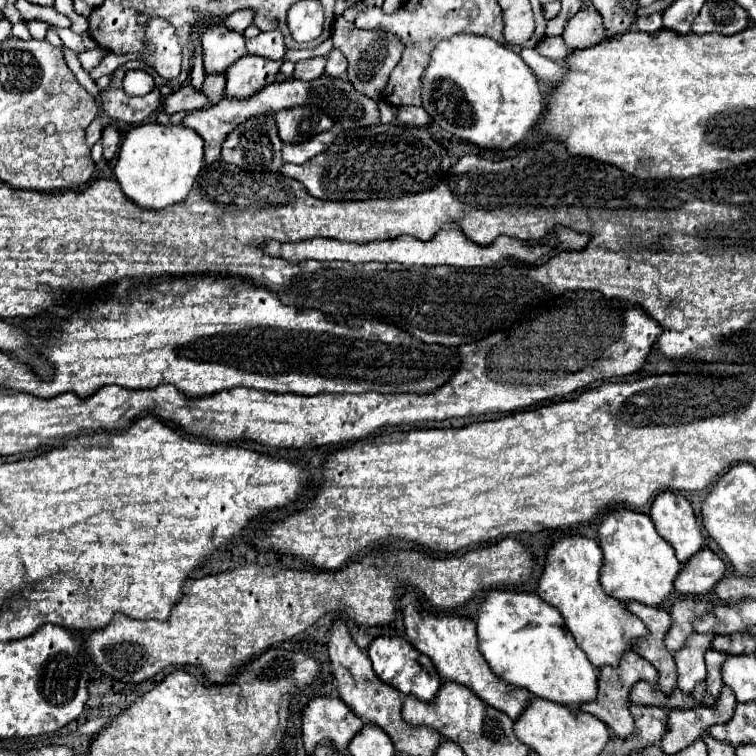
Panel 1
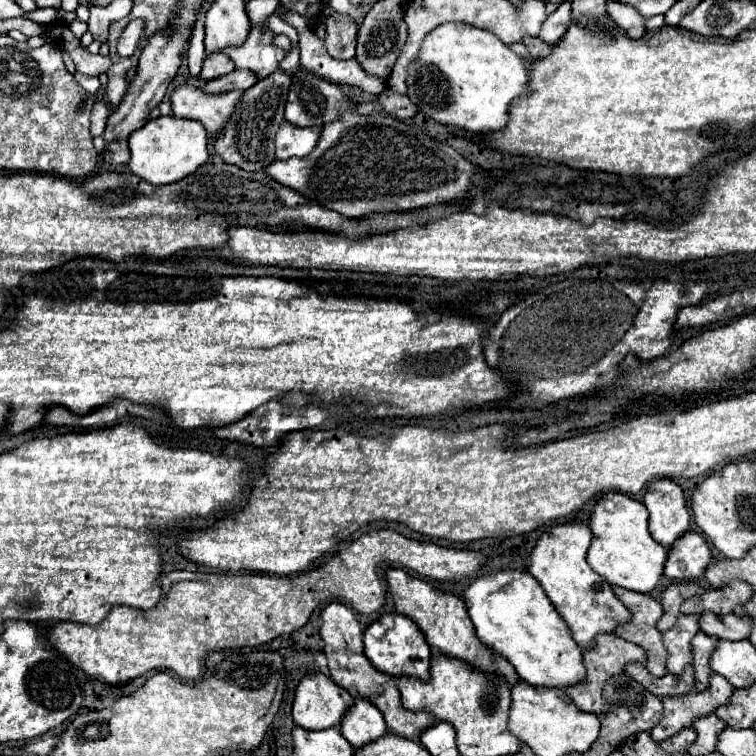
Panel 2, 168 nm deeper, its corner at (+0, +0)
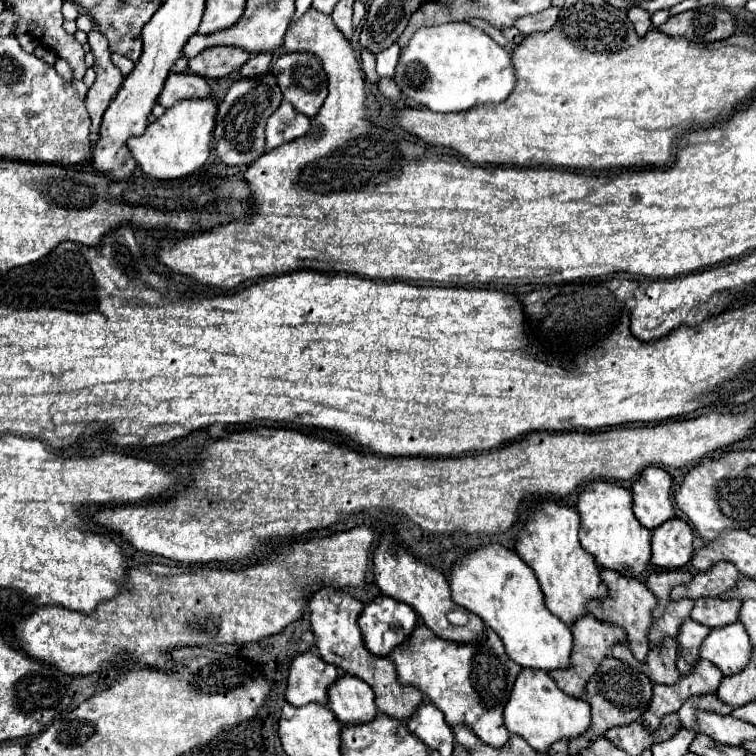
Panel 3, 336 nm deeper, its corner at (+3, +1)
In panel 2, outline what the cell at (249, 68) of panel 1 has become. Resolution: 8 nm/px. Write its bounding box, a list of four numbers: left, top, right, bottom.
[224,24,286,78]

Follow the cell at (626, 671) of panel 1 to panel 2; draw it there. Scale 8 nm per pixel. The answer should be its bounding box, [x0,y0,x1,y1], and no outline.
[566,634,646,716]

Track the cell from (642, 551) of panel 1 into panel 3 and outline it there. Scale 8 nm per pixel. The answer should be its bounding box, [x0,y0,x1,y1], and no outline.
[577,483,651,577]

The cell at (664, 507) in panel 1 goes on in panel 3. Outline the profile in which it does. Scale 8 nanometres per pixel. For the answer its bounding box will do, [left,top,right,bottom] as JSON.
[631,467,675,529]

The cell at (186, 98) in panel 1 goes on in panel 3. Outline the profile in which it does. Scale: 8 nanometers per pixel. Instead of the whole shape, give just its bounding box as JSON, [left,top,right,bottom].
[241,51,273,77]

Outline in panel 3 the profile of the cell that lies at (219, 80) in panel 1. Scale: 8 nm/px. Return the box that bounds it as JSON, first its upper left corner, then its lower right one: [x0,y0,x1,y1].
[187,47,251,79]

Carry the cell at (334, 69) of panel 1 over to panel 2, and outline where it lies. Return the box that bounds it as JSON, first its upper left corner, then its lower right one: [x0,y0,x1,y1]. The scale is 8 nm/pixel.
[324,14,358,60]

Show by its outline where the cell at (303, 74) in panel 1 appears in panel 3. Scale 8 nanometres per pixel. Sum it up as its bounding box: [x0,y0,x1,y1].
[213,73,281,167]

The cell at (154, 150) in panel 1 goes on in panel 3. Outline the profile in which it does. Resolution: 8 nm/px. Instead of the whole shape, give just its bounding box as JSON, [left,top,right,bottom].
[127,97,219,181]

